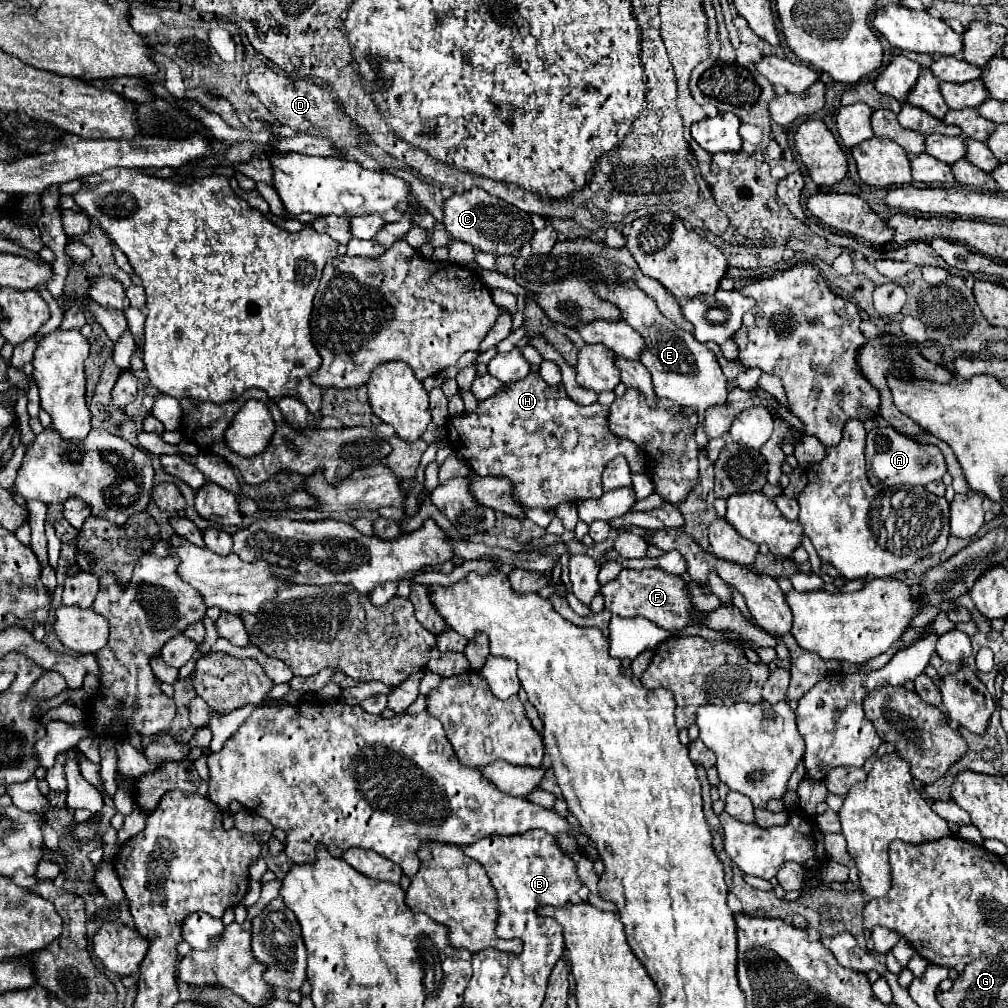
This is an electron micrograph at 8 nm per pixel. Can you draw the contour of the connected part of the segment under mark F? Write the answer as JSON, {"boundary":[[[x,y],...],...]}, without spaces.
{"boundary":[[[623,568],[621,574],[601,588],[601,596],[605,600],[605,608],[611,610],[615,616],[623,618],[647,618],[657,626],[665,628],[667,632],[677,632],[687,624],[695,624],[691,612],[697,612],[689,600],[689,592],[685,582],[679,576],[671,576],[661,568],[651,570],[627,570]]]}

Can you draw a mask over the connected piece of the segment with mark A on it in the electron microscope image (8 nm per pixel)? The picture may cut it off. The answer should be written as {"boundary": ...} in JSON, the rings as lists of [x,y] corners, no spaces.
{"boundary":[[[877,426],[867,434],[865,458],[867,458],[867,478],[875,488],[897,484],[925,486],[927,482],[941,480],[941,476],[947,472],[943,454],[939,452],[937,446],[921,446],[909,436],[899,434],[891,426]]]}

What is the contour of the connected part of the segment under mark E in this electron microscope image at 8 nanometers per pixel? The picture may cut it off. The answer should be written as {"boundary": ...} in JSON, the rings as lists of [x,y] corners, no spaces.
{"boundary":[[[595,282],[595,292],[615,304],[621,310],[621,320],[627,322],[631,328],[635,328],[643,340],[645,350],[641,352],[643,366],[651,372],[653,390],[661,398],[669,398],[673,402],[679,402],[685,408],[697,408],[699,424],[695,428],[695,441],[699,447],[706,447],[709,440],[703,430],[703,412],[709,406],[721,404],[727,398],[727,378],[721,372],[721,366],[715,358],[715,354],[701,342],[697,342],[687,330],[679,328],[671,320],[667,320],[655,306],[655,300],[647,296],[635,282],[619,282],[619,284],[605,284]]]}

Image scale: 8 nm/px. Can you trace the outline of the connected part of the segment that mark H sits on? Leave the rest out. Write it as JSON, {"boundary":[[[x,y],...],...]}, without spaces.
{"boundary":[[[531,372],[527,378],[523,380],[517,380],[517,382],[509,382],[509,384],[503,384],[503,388],[499,390],[499,394],[493,394],[491,398],[483,400],[477,404],[477,408],[469,414],[459,414],[459,416],[453,416],[447,420],[447,432],[449,432],[449,442],[453,446],[455,452],[459,452],[469,464],[471,468],[479,474],[479,476],[507,476],[513,480],[513,488],[515,488],[515,498],[519,502],[523,502],[525,508],[545,508],[545,510],[553,510],[555,506],[559,506],[561,502],[577,502],[577,500],[587,500],[587,498],[599,498],[601,496],[601,472],[603,468],[617,456],[625,456],[629,466],[631,466],[631,472],[643,472],[645,468],[645,456],[643,456],[643,462],[641,462],[641,452],[639,448],[633,444],[633,442],[627,442],[627,440],[619,440],[611,430],[609,430],[609,406],[601,406],[599,402],[591,404],[591,406],[579,406],[579,404],[573,404],[571,398],[567,398],[565,390],[563,390],[563,384],[557,384],[557,386],[549,386],[541,374],[537,372]]]}

